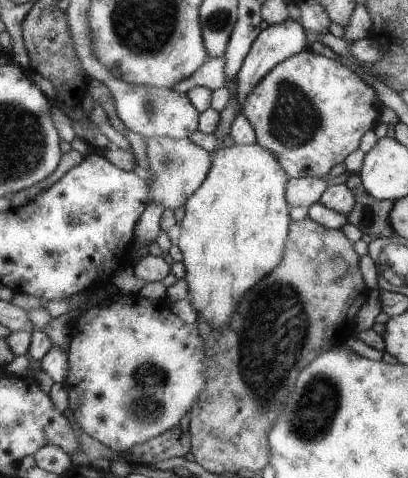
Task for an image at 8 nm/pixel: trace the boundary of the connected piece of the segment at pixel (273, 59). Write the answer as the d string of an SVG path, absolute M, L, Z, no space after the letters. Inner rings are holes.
M287 19L281 24L268 25L265 29L260 30L257 37L251 42L245 57L242 59L241 67L237 72L236 96L239 111L247 97L247 94L253 89L253 87L258 85L261 78L263 78L267 72L270 72L284 59L299 53L299 51L307 47L309 47L309 45L303 28L299 26L299 23L295 23L291 19Z

